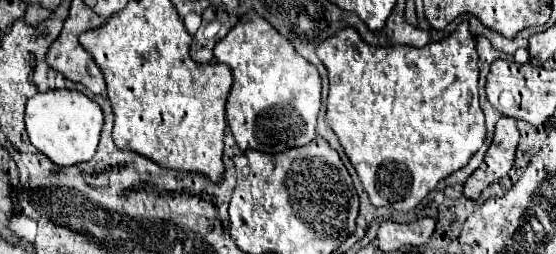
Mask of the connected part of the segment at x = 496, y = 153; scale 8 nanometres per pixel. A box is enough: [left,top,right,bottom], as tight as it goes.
[463,117,519,199]

